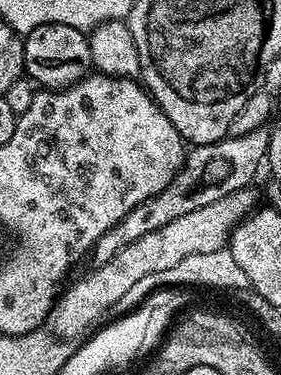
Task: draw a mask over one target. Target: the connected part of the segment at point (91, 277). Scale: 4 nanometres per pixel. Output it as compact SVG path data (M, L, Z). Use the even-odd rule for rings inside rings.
M248 188L229 192L229 196L213 204L205 204L205 208L185 212L185 216L177 216L177 220L169 220L165 228L157 228L155 232L133 240L133 244L121 248L108 262L98 263L94 267L96 270L89 271L84 278L77 279L68 290L66 287L62 291L55 307L51 309L50 333L64 340L78 339L78 334L87 329L90 331L100 321L98 318L102 314L110 315L113 304L117 304L117 300L121 300L121 296L125 296L125 292L129 292L129 288L133 288L137 280L142 280L153 272L165 272L165 268L181 264L185 256L224 249L235 231L236 224L256 209L257 202L253 191L254 189Z

